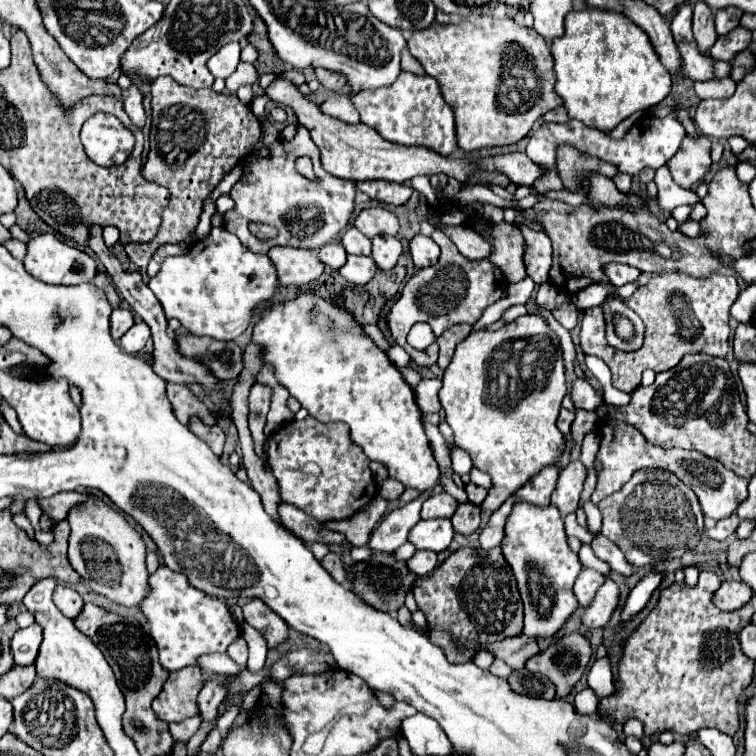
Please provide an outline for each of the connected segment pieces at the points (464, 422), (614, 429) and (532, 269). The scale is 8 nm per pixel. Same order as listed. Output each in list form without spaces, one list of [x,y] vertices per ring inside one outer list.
[[[524,315],[524,317],[518,317],[516,321],[512,323],[506,323],[502,329],[498,331],[490,331],[490,329],[482,329],[482,331],[472,331],[454,351],[454,357],[450,361],[450,365],[446,367],[444,371],[444,377],[442,377],[444,385],[440,389],[440,403],[446,411],[446,423],[452,427],[454,431],[454,441],[456,441],[456,447],[464,449],[470,457],[472,457],[472,463],[474,467],[478,467],[480,471],[488,473],[492,477],[492,487],[488,491],[488,497],[484,499],[482,503],[482,509],[496,509],[500,507],[510,495],[516,493],[516,489],[520,489],[522,485],[526,485],[526,481],[530,481],[532,477],[536,477],[536,473],[540,473],[540,469],[544,469],[544,465],[554,465],[556,459],[562,457],[564,449],[566,449],[566,439],[564,435],[560,433],[560,429],[556,427],[556,419],[558,419],[558,413],[560,413],[560,407],[562,407],[562,399],[566,395],[566,375],[564,375],[564,359],[562,359],[562,347],[560,347],[560,341],[556,337],[556,333],[548,327],[548,323],[544,321],[542,315]]]
[[[608,417],[600,419],[598,431],[600,431],[602,441],[600,441],[600,451],[598,451],[596,457],[602,461],[602,471],[598,475],[596,489],[592,493],[592,503],[598,503],[606,495],[612,495],[612,493],[620,491],[622,485],[626,481],[630,481],[632,473],[638,471],[638,469],[642,469],[642,467],[668,469],[668,471],[676,473],[678,479],[684,481],[684,485],[688,485],[696,493],[696,497],[700,499],[704,515],[710,517],[710,519],[714,519],[714,521],[730,517],[738,509],[738,505],[744,499],[748,499],[748,479],[732,473],[730,469],[726,469],[724,465],[720,465],[720,461],[708,459],[706,455],[702,455],[698,451],[654,447],[632,425],[628,425],[624,421],[608,419]]]
[[[514,221],[514,225],[522,231],[524,239],[528,241],[528,249],[524,255],[524,263],[528,265],[526,271],[536,283],[548,281],[548,271],[552,267],[552,241],[544,231],[532,231],[530,225],[524,221]]]

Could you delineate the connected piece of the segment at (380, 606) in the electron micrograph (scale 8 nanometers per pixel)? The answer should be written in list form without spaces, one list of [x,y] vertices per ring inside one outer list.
[[[372,551],[370,561],[358,561],[348,567],[352,573],[352,591],[362,597],[368,605],[372,605],[378,611],[386,611],[390,615],[396,615],[398,609],[404,605],[406,593],[412,591],[412,585],[416,583],[418,575],[412,573],[406,565],[406,561],[400,561],[394,557],[394,553],[376,553]]]

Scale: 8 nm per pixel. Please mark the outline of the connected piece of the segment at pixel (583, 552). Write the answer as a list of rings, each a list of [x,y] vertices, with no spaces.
[[[588,545],[581,546],[578,556],[583,566],[596,569],[596,571],[600,571],[600,573],[604,573],[604,575],[608,575],[610,567],[608,567],[604,561],[596,559],[591,547],[588,547]]]

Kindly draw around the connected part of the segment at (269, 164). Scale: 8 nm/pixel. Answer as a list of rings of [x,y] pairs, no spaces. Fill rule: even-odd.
[[[298,125],[296,137],[292,141],[278,139],[272,145],[272,155],[248,167],[246,175],[232,187],[230,195],[234,199],[234,207],[224,213],[224,227],[234,233],[246,249],[252,249],[254,253],[268,253],[268,249],[274,245],[312,249],[330,243],[340,231],[348,227],[354,211],[356,185],[352,181],[336,179],[330,173],[324,173],[320,163],[320,149],[316,149],[308,129]],[[300,155],[310,155],[316,181],[310,181],[296,171],[294,163]],[[250,223],[272,225],[278,229],[278,235],[270,241],[260,241],[248,231]]]

